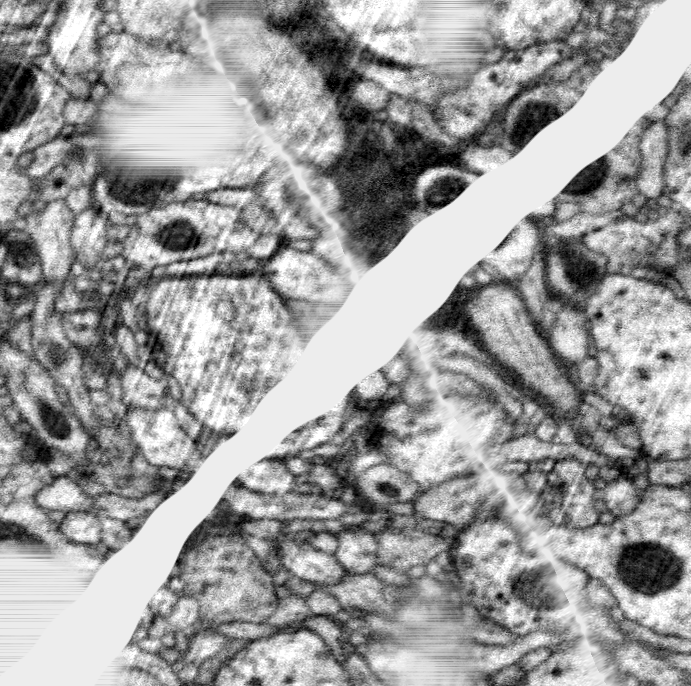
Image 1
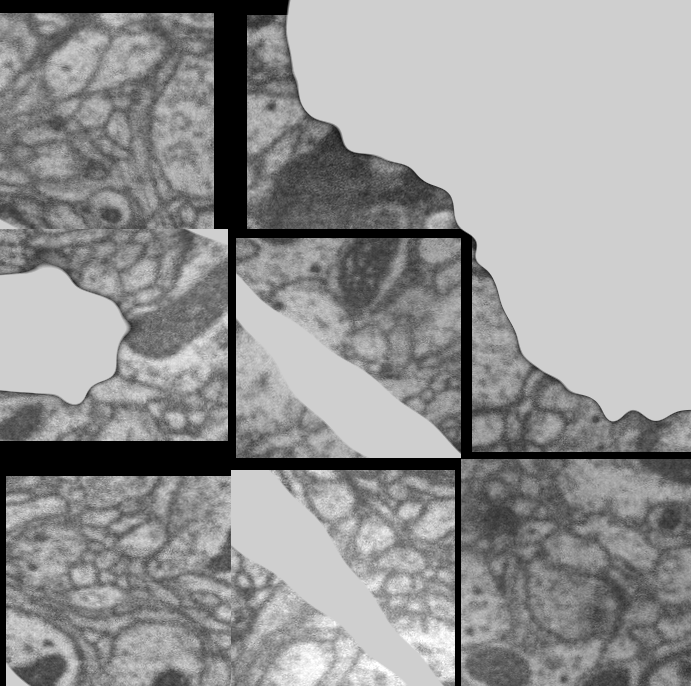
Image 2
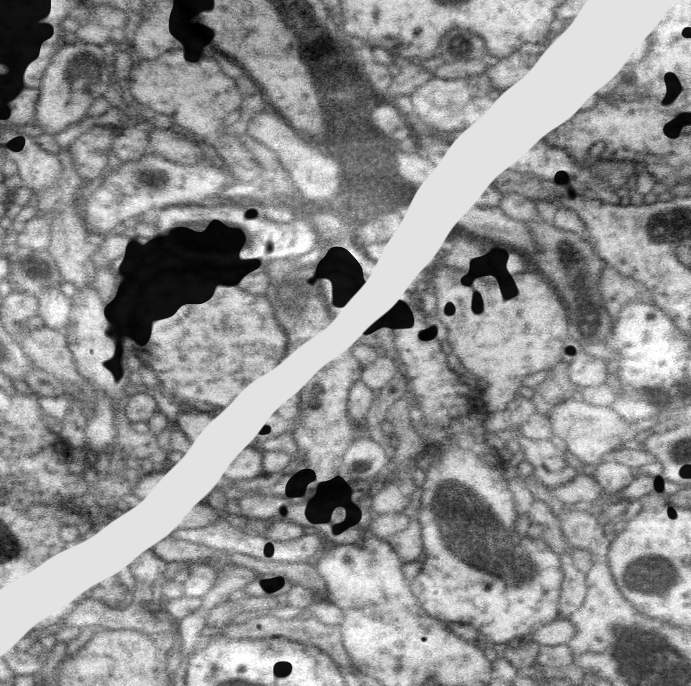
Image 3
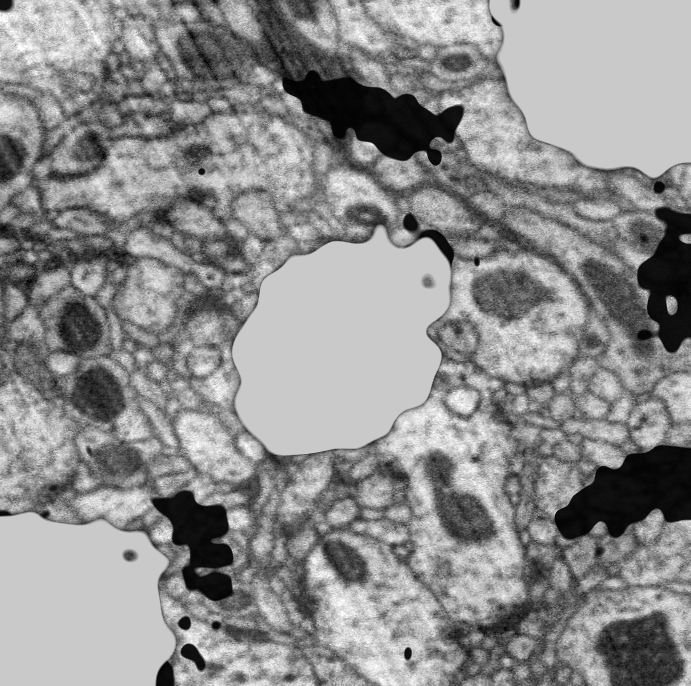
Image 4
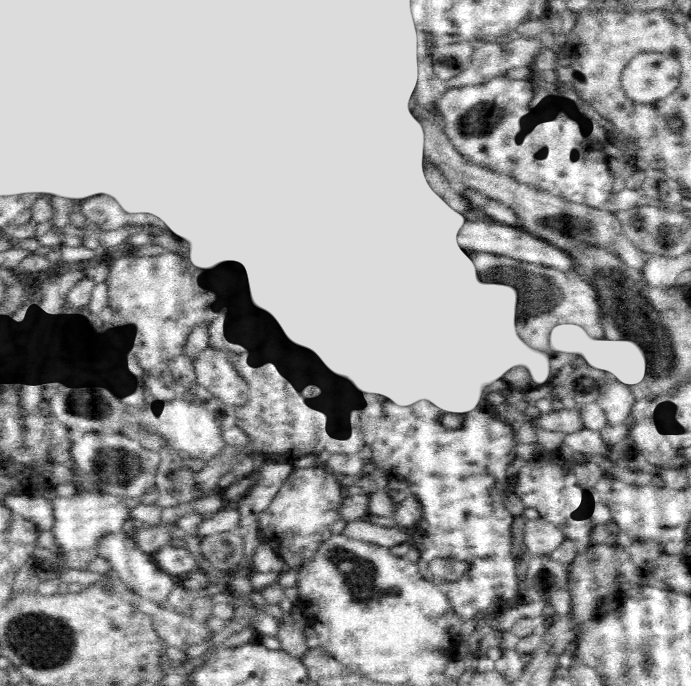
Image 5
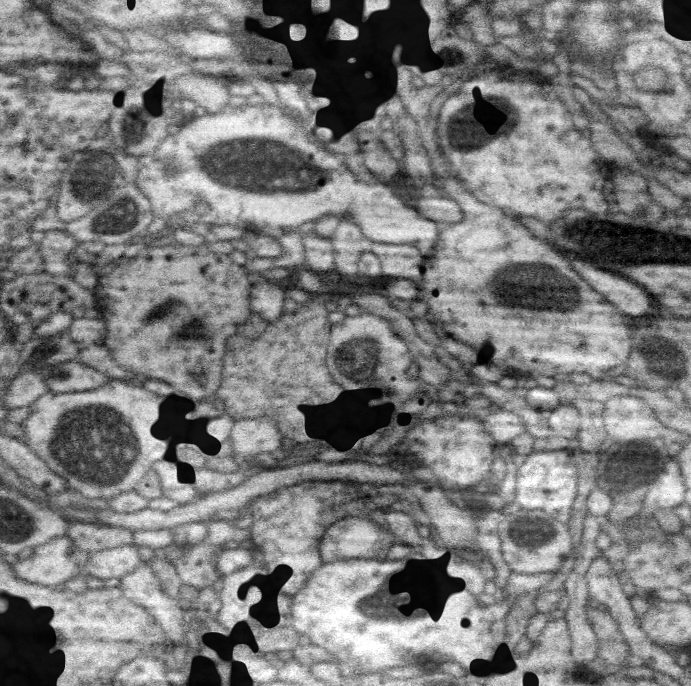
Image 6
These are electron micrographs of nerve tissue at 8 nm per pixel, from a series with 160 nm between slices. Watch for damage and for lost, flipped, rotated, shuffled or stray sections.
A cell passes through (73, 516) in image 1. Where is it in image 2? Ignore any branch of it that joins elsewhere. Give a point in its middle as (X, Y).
(139, 543)

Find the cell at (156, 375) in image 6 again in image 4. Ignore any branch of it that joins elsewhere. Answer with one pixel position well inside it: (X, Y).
(148, 299)

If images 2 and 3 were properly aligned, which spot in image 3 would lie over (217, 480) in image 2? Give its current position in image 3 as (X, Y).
(32, 477)

